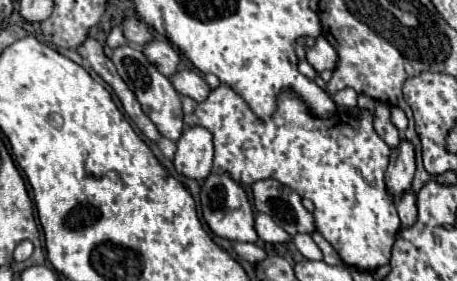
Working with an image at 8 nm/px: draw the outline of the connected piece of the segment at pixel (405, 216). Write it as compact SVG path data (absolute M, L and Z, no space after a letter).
M406 192L398 202L398 216L400 216L400 230L410 228L416 222L416 196L412 192Z

